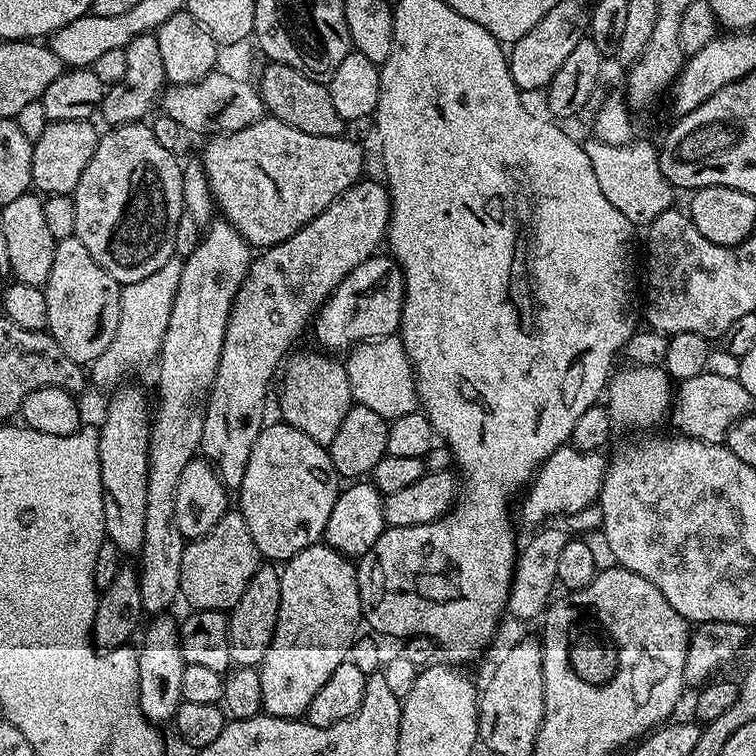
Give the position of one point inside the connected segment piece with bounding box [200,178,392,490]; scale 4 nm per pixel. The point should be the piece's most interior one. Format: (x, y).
(286, 285)

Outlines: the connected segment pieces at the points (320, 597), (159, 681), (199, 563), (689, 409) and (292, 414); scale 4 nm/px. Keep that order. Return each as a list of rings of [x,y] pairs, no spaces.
[[[321,542],[287,560],[280,572],[280,581],[282,602],[278,606],[274,638],[270,642],[270,650],[266,650],[266,658],[262,658],[258,666],[262,678],[263,711],[270,716],[300,718],[307,713],[310,702],[314,702],[314,694],[326,686],[330,674],[334,674],[334,670],[338,670],[338,666],[348,659],[348,651],[361,631],[358,574],[356,564],[349,557]]]
[[[156,614],[147,621],[144,645],[138,649],[138,694],[137,702],[149,720],[157,725],[175,721],[176,711],[182,700],[182,670],[184,655],[180,645],[180,624],[172,614]]]
[[[229,510],[205,536],[188,540],[182,554],[182,578],[180,579],[180,596],[192,603],[193,609],[205,612],[227,613],[242,598],[246,582],[254,578],[254,570],[262,563],[260,551],[250,538],[246,518],[238,510]]]
[[[703,372],[698,378],[679,381],[674,392],[674,407],[670,420],[676,423],[677,433],[693,436],[695,440],[705,440],[711,444],[724,444],[733,424],[744,416],[753,415],[754,397],[746,386],[736,378],[722,378],[721,375]]]
[[[296,350],[287,357],[282,368],[284,389],[280,392],[280,412],[284,415],[281,416],[283,423],[302,430],[302,434],[310,434],[314,442],[327,446],[334,442],[334,434],[338,434],[338,426],[342,426],[342,418],[346,418],[354,401],[347,367],[332,357],[335,355],[315,351]]]

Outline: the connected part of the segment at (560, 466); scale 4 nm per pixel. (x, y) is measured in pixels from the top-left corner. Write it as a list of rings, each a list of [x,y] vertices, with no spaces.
[[[571,446],[554,450],[554,454],[550,454],[550,458],[544,460],[543,466],[537,470],[531,484],[523,493],[524,505],[521,506],[520,512],[524,515],[525,522],[536,524],[532,526],[540,526],[545,523],[544,516],[560,516],[563,512],[580,512],[583,508],[590,507],[591,504],[593,507],[600,499],[604,476],[608,472],[609,461],[605,457],[603,460],[602,457],[600,452],[583,452]]]

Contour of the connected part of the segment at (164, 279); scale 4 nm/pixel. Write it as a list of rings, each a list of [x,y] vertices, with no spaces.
[[[170,259],[166,266],[162,266],[162,270],[154,270],[150,278],[142,278],[142,282],[130,282],[121,287],[118,330],[110,346],[90,365],[90,372],[96,375],[98,383],[119,385],[120,376],[126,375],[131,368],[140,368],[151,360],[153,363],[159,357],[160,340],[166,334],[166,326],[170,322],[170,310],[176,297],[178,278],[182,278],[183,265],[183,259]]]

